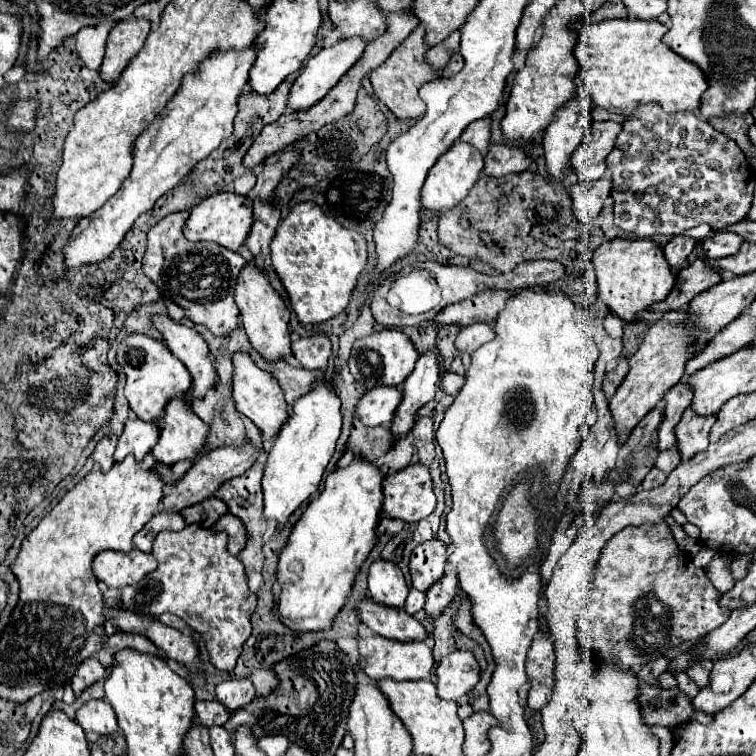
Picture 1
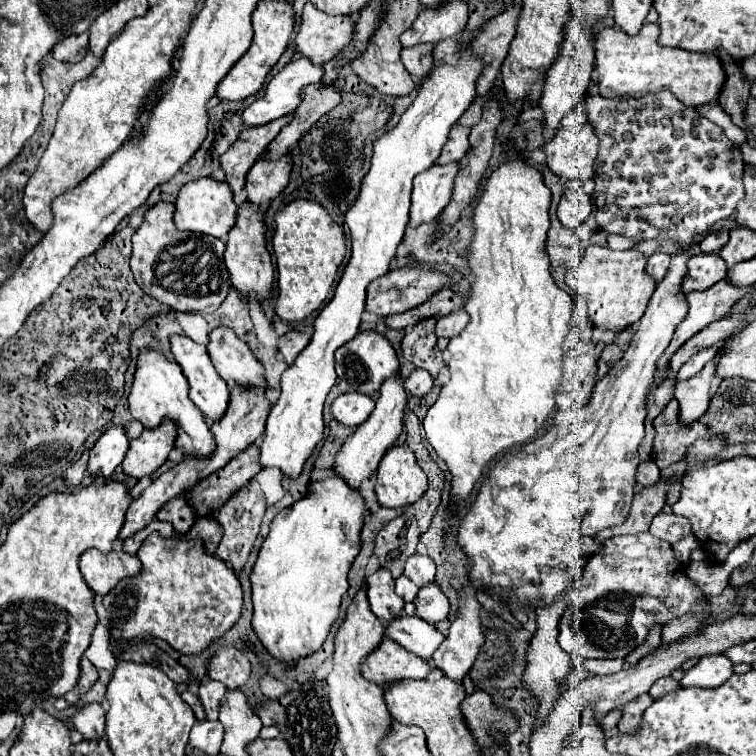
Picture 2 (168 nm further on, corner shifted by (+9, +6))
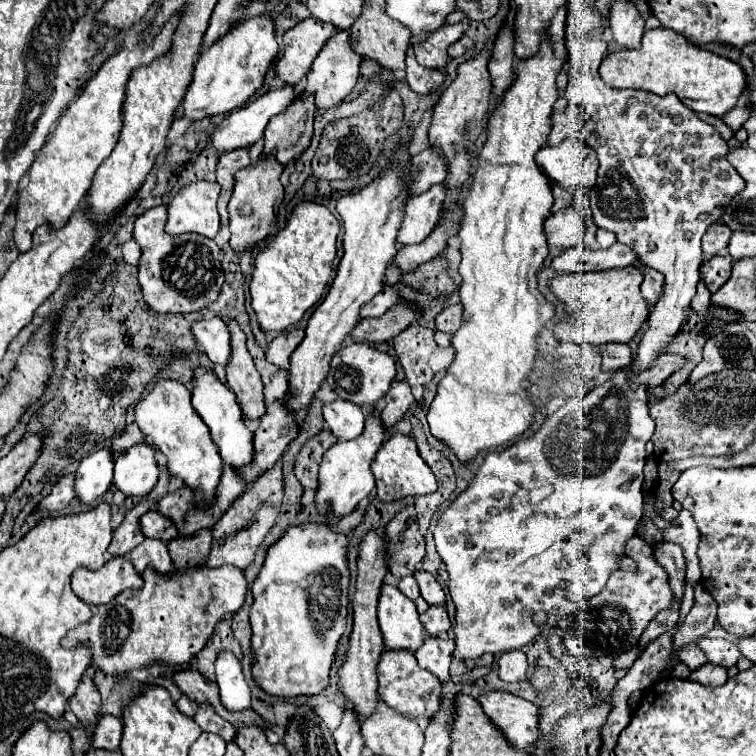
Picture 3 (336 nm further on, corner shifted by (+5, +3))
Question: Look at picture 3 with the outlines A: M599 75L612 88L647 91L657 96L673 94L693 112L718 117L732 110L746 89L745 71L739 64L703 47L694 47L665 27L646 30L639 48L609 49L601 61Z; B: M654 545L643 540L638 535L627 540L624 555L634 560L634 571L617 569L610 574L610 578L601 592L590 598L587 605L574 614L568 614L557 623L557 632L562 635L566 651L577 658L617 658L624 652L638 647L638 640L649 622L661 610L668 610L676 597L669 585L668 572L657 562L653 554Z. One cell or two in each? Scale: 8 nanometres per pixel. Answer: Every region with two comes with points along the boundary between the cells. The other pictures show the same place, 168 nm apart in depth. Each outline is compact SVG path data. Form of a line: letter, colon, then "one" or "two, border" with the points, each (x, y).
A: one
B: one

